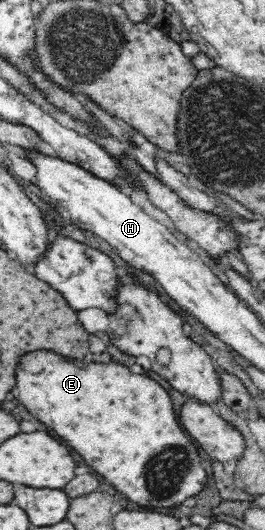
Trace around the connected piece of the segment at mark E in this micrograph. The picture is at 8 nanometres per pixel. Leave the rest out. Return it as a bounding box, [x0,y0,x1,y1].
[16,350,206,508]

